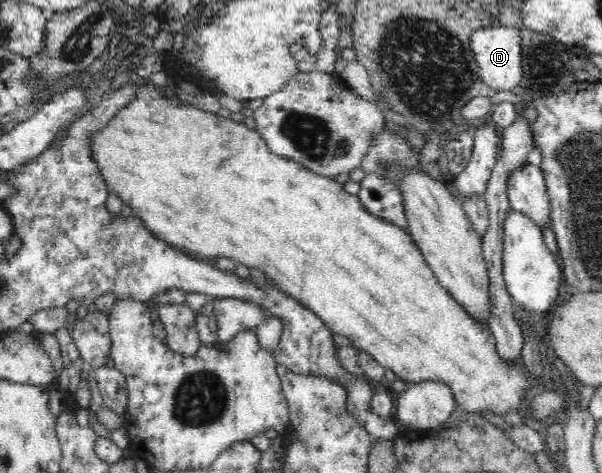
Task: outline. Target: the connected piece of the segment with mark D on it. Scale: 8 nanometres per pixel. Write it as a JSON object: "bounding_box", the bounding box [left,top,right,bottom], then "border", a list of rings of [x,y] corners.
{"bounding_box":[470,27,522,91],"border":[[[487,27],[470,35],[470,48],[480,69],[486,88],[496,91],[512,90],[522,81],[522,53],[520,30],[514,27]]]}

